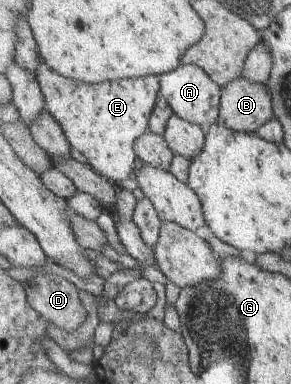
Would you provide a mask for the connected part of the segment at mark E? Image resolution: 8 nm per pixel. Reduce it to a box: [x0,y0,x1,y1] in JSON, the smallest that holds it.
[35,58,162,185]

